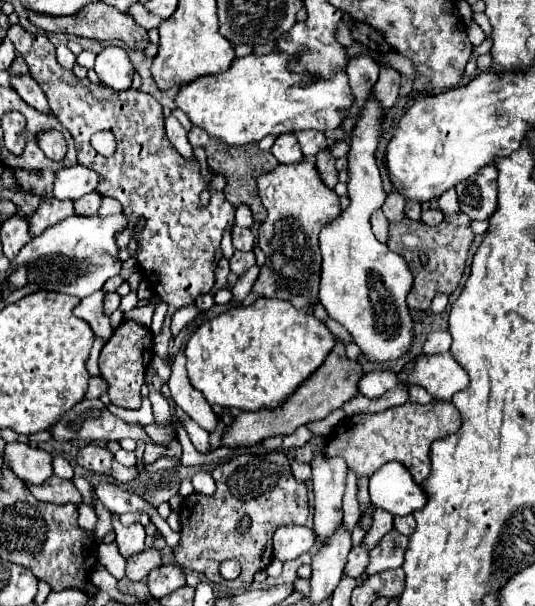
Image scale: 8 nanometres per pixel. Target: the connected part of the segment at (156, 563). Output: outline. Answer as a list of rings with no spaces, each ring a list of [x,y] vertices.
[[[143,550],[139,554],[133,554],[127,558],[127,578],[131,580],[141,580],[145,578],[153,568],[159,568],[163,562],[161,562],[161,556],[157,550]]]

